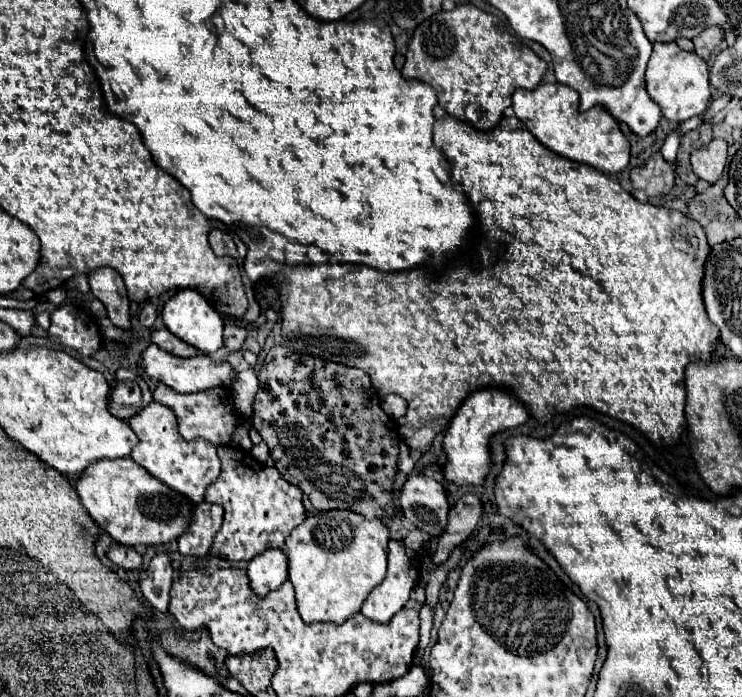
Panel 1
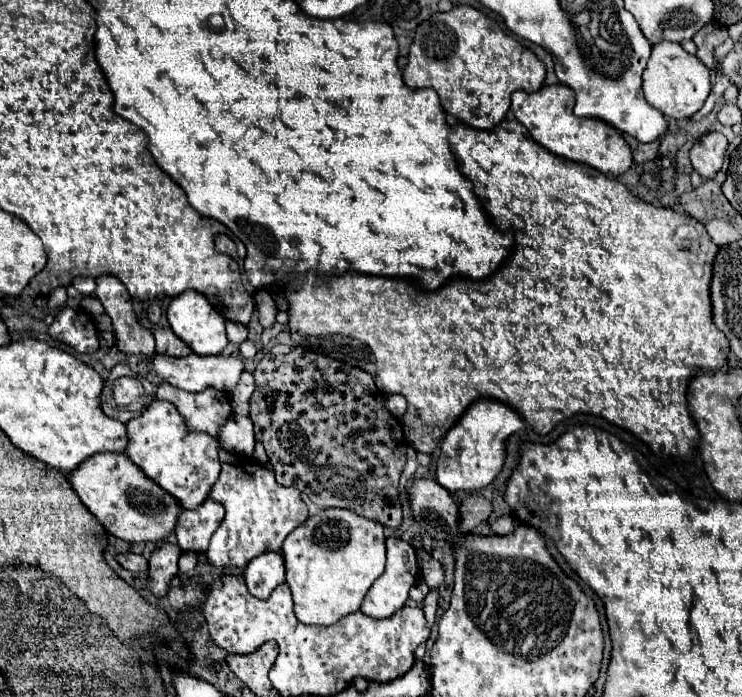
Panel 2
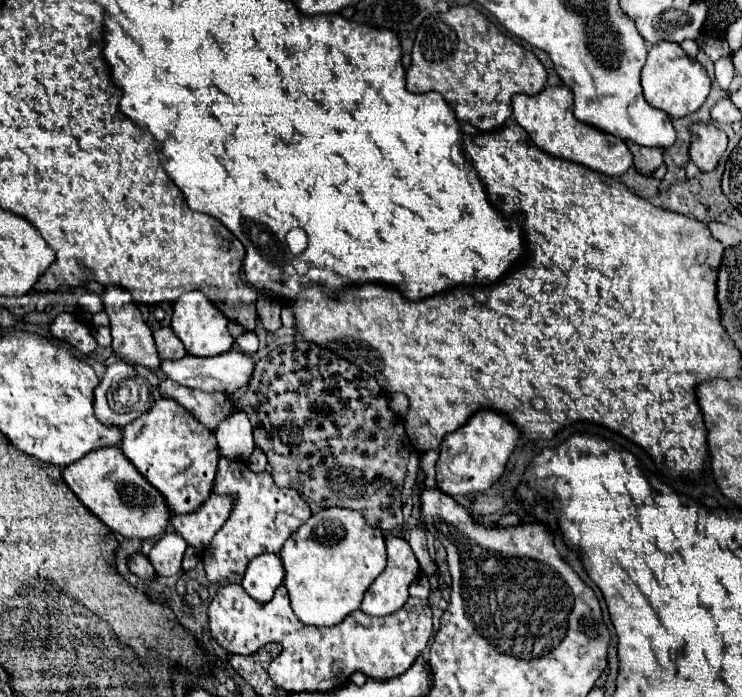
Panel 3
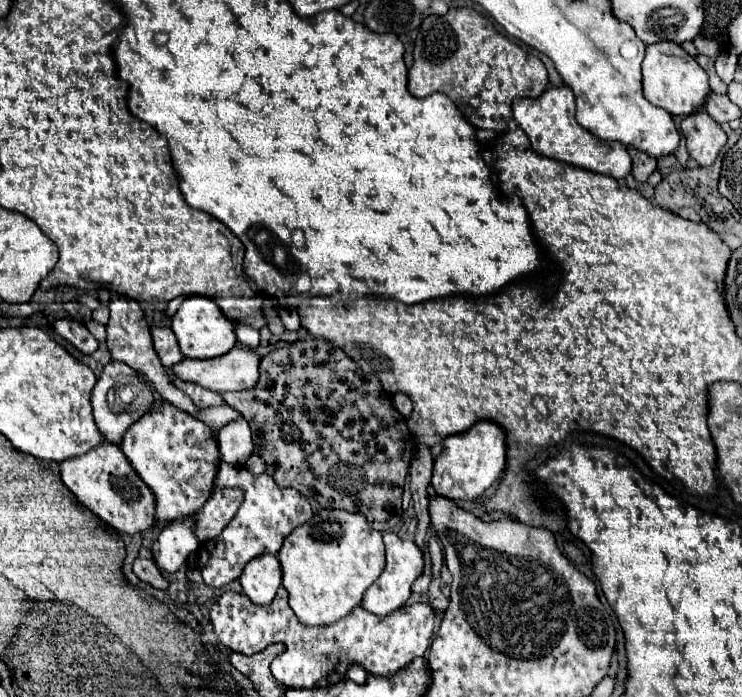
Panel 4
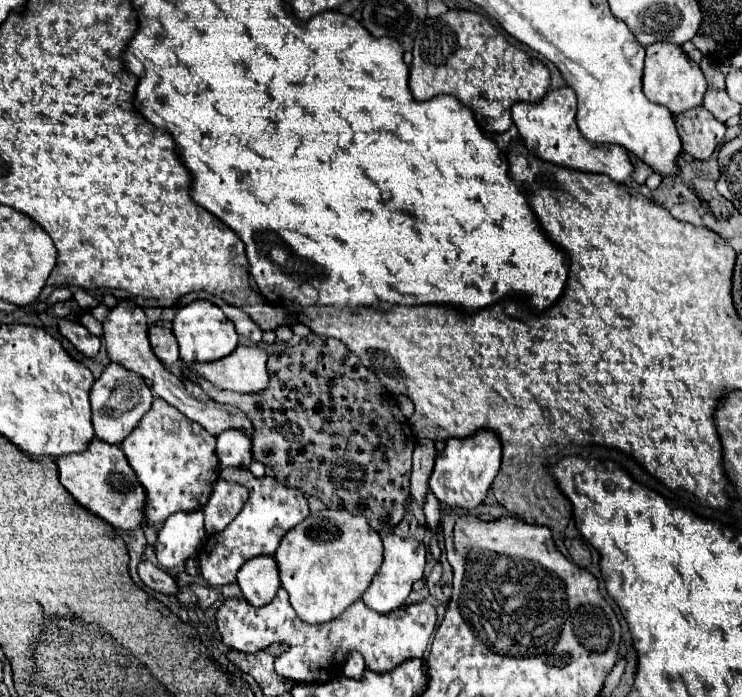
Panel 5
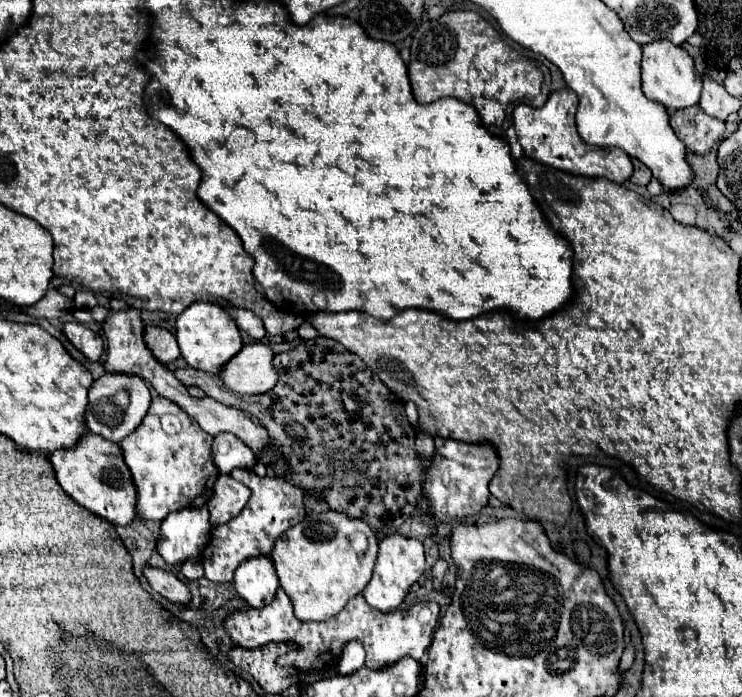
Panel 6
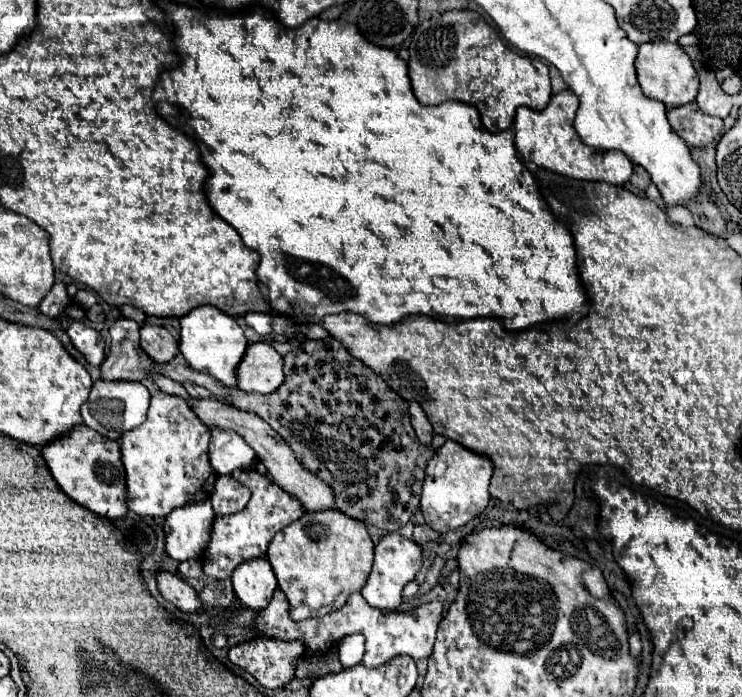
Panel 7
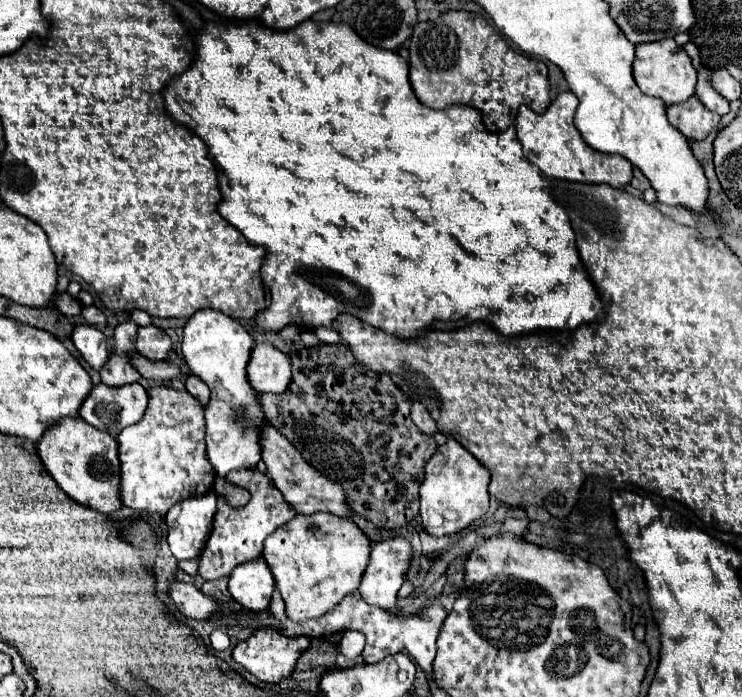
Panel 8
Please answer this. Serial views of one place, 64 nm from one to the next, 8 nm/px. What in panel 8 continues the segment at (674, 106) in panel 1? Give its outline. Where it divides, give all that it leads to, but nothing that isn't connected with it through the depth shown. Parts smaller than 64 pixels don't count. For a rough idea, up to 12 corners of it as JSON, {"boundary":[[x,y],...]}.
{"boundary":[[672,38],[636,46],[634,80],[666,106],[688,100],[696,70]]}

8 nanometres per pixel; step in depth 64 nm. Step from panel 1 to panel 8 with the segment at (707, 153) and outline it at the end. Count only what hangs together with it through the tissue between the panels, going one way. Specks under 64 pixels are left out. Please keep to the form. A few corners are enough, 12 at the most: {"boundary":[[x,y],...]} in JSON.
{"boundary":[[696,96],[668,106],[668,122],[688,142],[720,130],[720,116]]}

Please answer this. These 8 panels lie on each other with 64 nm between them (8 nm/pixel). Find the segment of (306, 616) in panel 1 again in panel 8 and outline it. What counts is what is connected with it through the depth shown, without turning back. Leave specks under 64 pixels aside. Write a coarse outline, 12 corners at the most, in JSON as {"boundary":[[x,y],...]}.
{"boundary":[[296,516],[262,558],[294,622],[358,590],[370,540],[352,520]]}

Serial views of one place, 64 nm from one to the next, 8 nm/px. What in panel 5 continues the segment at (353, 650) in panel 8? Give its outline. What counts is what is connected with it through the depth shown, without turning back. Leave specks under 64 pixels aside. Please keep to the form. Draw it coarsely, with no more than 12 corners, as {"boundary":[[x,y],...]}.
{"boundary":[[352,652],[344,664],[344,676],[362,680],[364,658]]}

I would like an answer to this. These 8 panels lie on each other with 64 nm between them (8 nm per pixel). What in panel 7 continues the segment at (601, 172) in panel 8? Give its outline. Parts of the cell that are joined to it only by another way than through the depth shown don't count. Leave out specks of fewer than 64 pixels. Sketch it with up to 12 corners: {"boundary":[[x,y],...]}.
{"boundary":[[554,94],[544,110],[520,106],[524,160],[568,178],[614,186],[632,176],[616,150],[586,146],[574,130],[578,98]]}

